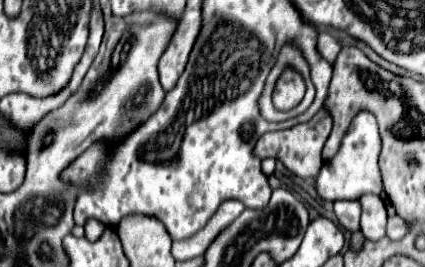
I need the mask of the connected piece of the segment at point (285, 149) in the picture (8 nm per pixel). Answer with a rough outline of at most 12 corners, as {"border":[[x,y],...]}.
{"border":[[322,108],[304,124],[264,134],[260,158],[316,178],[332,118]]}

